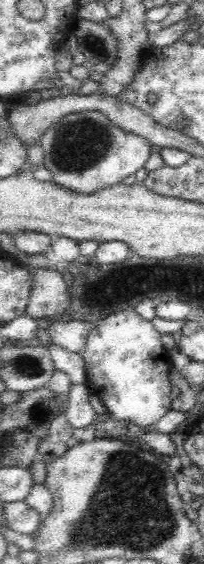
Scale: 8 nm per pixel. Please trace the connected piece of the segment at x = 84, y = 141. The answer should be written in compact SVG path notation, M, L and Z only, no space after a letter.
M85 110L65 115L40 137L44 166L51 171L51 181L59 186L91 195L119 183L145 167L152 153L152 143L123 130L105 114Z

